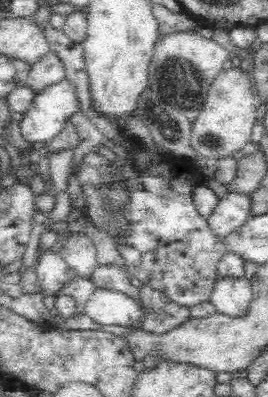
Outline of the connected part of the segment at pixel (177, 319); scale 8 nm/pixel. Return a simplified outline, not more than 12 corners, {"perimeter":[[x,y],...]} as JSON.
{"perimeter":[[139,290],[142,330],[164,335],[185,323],[189,307],[162,291]]}

